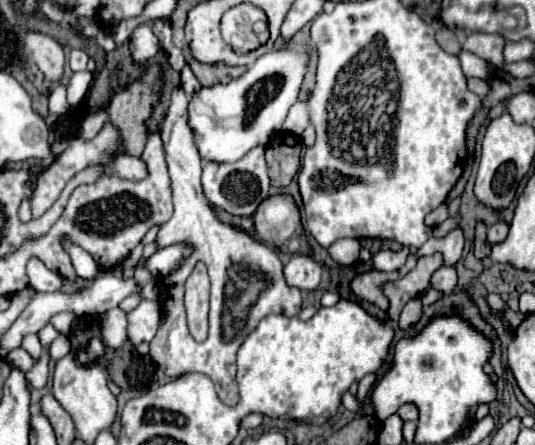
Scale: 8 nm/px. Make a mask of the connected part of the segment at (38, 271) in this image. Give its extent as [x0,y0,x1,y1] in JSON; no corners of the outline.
[27,259,63,291]

